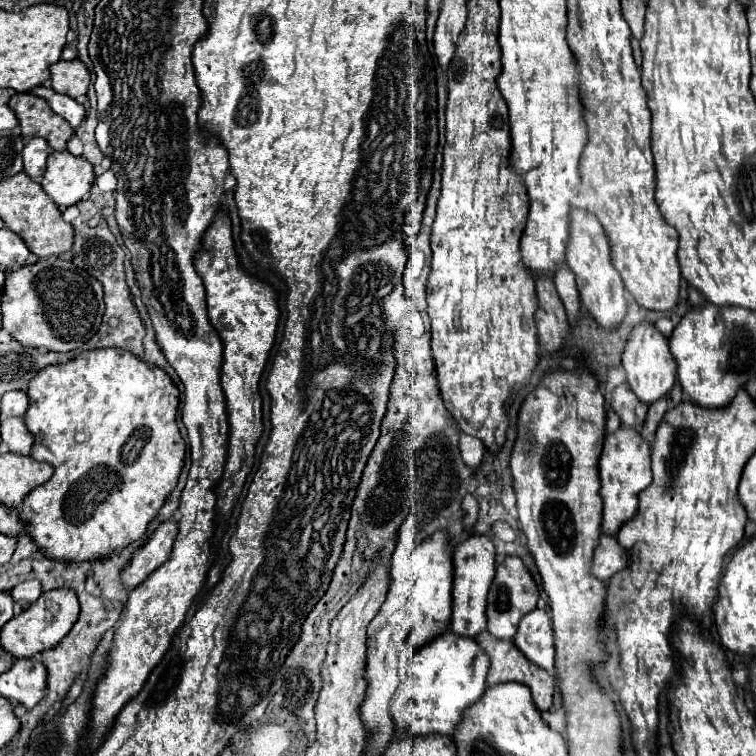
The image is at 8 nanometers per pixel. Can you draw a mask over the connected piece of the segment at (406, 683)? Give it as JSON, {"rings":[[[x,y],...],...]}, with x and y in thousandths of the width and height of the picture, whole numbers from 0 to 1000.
{"rings":[[[595,833],[550,860],[540,892],[532,897],[516,931],[524,976],[537,979],[569,971],[601,974],[614,950],[614,939],[630,931],[643,915],[646,881],[648,876],[627,844],[601,844]]]}

